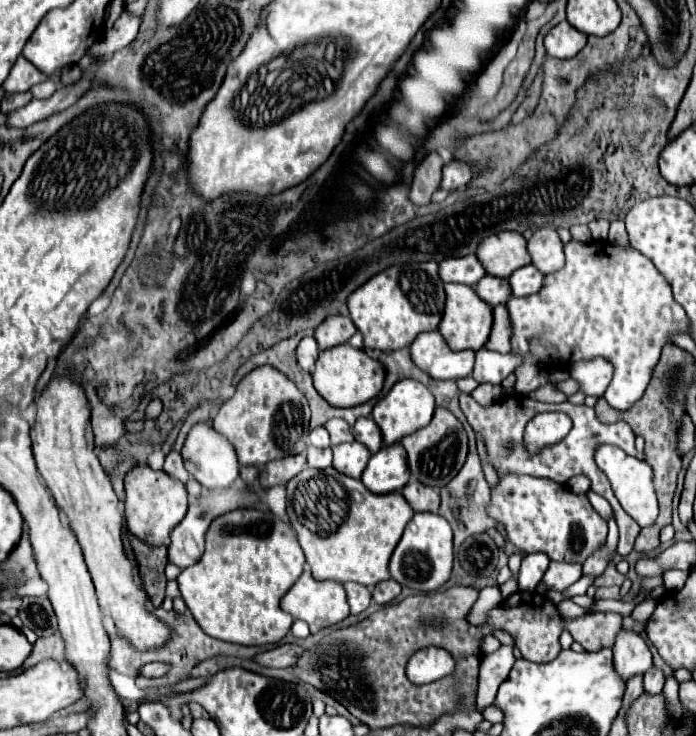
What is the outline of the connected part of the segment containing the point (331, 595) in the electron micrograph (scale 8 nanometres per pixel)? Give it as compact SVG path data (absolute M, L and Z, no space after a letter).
M305 569L303 575L297 579L297 583L287 591L287 595L281 599L283 611L287 611L293 619L301 619L309 625L311 633L317 633L329 625L335 625L349 617L349 605L347 605L347 595L341 583L335 581L315 581L311 577L311 571Z

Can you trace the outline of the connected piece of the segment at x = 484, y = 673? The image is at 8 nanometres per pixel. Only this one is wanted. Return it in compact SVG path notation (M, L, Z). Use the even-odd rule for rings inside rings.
M503 645L499 651L483 657L481 671L479 671L479 689L477 689L477 709L479 711L493 705L495 693L497 693L501 681L507 679L513 663L515 663L513 647L507 647L507 645Z

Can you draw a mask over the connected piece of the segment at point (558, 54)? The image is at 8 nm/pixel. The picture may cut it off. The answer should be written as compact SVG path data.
M561 21L555 25L543 39L547 55L555 59L571 59L575 57L587 43L587 35L579 33L573 25L567 21Z

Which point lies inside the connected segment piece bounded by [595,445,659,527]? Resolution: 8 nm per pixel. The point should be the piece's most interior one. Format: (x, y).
(632, 480)

